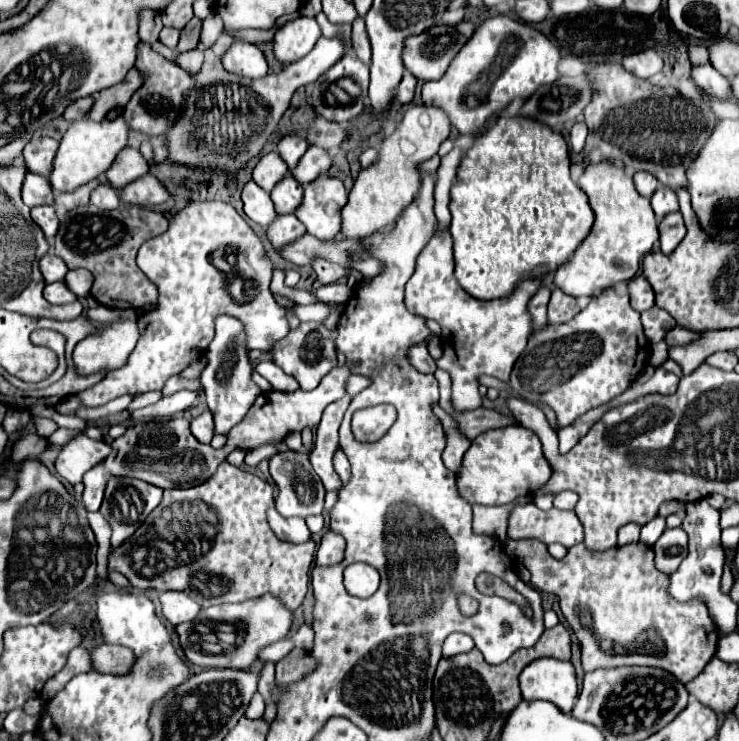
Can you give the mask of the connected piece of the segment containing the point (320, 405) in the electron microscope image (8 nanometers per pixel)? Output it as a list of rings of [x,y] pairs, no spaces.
[[[343,363],[335,369],[331,369],[329,375],[313,391],[297,389],[293,393],[283,393],[283,391],[261,393],[257,397],[257,401],[253,403],[251,411],[245,415],[245,419],[237,427],[233,427],[231,449],[251,451],[261,445],[277,445],[279,447],[279,445],[285,445],[285,439],[291,433],[301,433],[305,427],[311,427],[311,429],[317,427],[323,409],[329,403],[333,403],[345,395],[345,385],[347,385],[349,377],[351,377],[351,365]]]

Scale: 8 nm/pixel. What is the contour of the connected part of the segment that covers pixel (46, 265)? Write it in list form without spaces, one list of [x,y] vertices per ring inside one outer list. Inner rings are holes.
[[[47,253],[47,255],[41,259],[39,267],[41,267],[41,273],[43,273],[43,277],[45,277],[47,283],[63,281],[65,275],[67,275],[67,271],[69,271],[67,265],[63,263],[63,259],[59,259],[59,257],[53,255],[53,253]]]

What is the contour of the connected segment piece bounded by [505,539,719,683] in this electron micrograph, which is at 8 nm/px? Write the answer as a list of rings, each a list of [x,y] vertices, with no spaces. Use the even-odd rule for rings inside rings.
[[[509,539],[505,543],[505,551],[507,555],[523,561],[523,565],[531,573],[531,583],[537,591],[553,593],[559,597],[563,617],[581,643],[581,663],[585,671],[619,665],[649,665],[667,669],[679,681],[689,683],[705,669],[705,665],[715,655],[719,633],[717,627],[713,627],[705,605],[697,601],[677,603],[671,595],[667,595],[669,577],[655,567],[655,553],[645,543],[629,543],[607,551],[591,551],[585,545],[575,545],[567,551],[563,559],[555,559],[549,555],[547,545],[541,541]]]

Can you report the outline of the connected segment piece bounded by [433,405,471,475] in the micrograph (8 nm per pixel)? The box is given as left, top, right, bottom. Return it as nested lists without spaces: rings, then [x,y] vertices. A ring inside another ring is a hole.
[[[433,405],[433,411],[437,413],[437,417],[441,419],[443,427],[445,427],[445,435],[447,435],[447,447],[443,451],[443,463],[449,471],[453,471],[455,475],[459,473],[461,469],[461,461],[463,461],[463,455],[465,451],[469,449],[471,441],[465,439],[463,435],[457,435],[457,431],[451,431],[451,427],[455,427],[451,423],[451,419],[445,415],[445,411],[439,407],[439,405]]]

